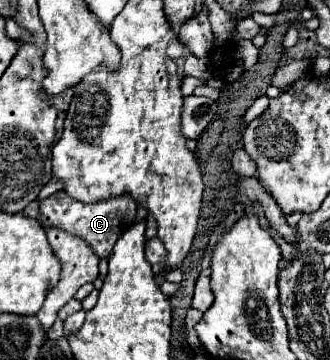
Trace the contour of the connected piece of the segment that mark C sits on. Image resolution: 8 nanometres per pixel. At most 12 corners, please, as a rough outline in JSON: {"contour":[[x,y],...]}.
{"contour":[[62,192],[38,222],[108,258],[136,216],[132,198],[82,204]]}

